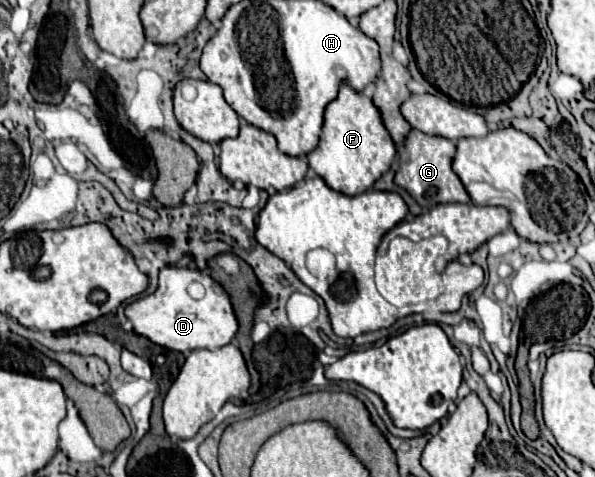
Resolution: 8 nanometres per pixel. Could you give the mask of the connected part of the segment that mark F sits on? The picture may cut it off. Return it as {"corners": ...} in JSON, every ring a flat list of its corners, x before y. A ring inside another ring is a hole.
{"corners":[[348,86,340,88,340,94,334,102,328,104,326,114,324,114,324,126,322,126,322,136,320,142,316,146,316,150,312,150,308,154,308,166,336,192,342,192,346,196,356,196,362,194,366,190,372,188,372,184,384,174,388,172,388,168,392,166,396,158,396,146,390,138,390,134,386,132,380,112,378,108,374,108,372,100,366,94,358,94]]}

